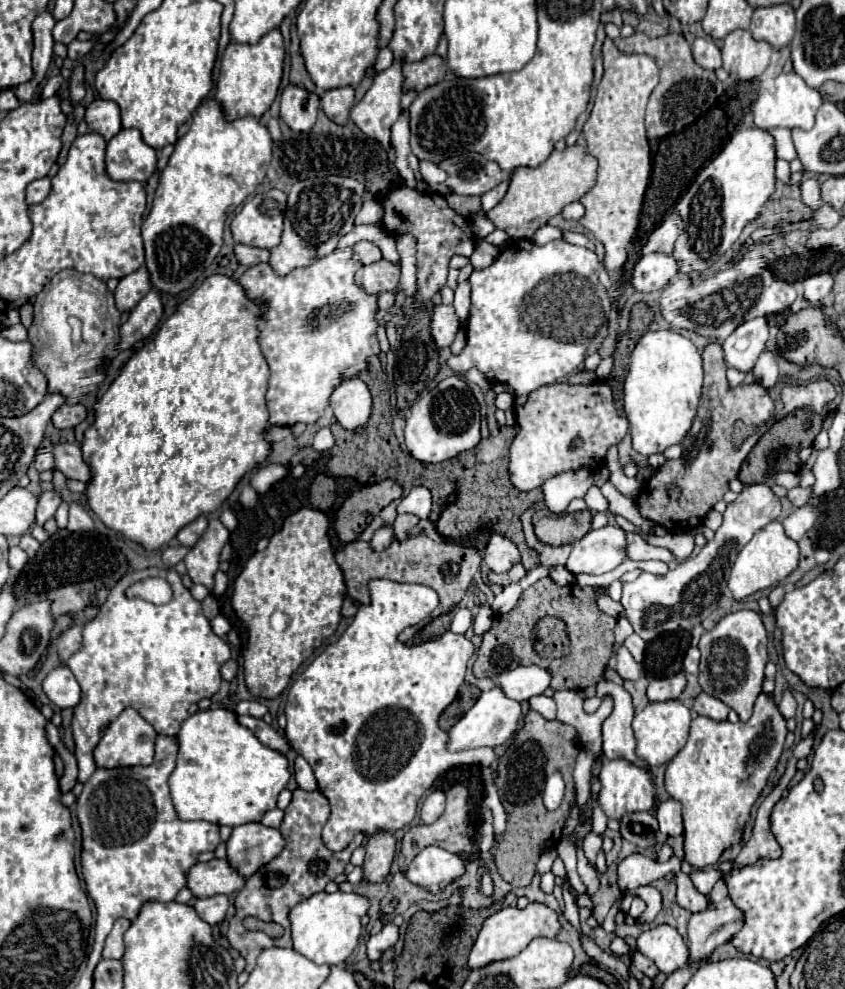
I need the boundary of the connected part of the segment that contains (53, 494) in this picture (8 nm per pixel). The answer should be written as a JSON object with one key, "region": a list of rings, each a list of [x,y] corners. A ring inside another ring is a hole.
{"region":[[[47,489],[39,497],[39,507],[37,507],[37,525],[43,525],[47,519],[51,519],[61,503],[61,493],[57,489]]]}

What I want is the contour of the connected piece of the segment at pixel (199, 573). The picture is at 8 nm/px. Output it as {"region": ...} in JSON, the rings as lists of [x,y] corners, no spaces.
{"region":[[[219,519],[209,521],[207,533],[197,541],[197,545],[185,557],[185,565],[193,583],[201,583],[207,589],[215,587],[215,573],[219,569],[219,553],[227,543],[229,531]]]}

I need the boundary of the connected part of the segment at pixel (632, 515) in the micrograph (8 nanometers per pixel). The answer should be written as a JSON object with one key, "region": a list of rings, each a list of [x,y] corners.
{"region":[[[609,481],[601,487],[601,493],[609,499],[609,511],[611,511],[613,515],[621,515],[621,517],[625,517],[627,521],[631,521],[633,525],[637,525],[639,529],[643,529],[645,533],[651,533],[649,527],[645,527],[645,521],[643,521],[643,517],[639,515],[639,509],[637,509],[635,501],[627,499],[625,495],[621,495]]]}

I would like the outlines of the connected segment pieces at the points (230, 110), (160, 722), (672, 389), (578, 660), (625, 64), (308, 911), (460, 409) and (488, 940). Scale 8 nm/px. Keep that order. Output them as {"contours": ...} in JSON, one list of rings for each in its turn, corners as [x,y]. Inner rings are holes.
{"contours":[[[[279,29],[269,31],[257,45],[229,43],[221,57],[221,75],[217,81],[215,99],[221,105],[223,117],[235,121],[241,117],[261,117],[277,97],[283,75],[285,47]]],[[[149,567],[125,575],[113,587],[97,617],[85,623],[81,649],[67,659],[81,685],[81,701],[73,715],[79,781],[85,783],[97,769],[93,747],[123,709],[133,707],[159,735],[177,735],[181,723],[189,717],[189,705],[219,691],[219,667],[229,657],[231,649],[227,641],[211,631],[201,603],[183,587],[177,571]],[[147,577],[165,579],[173,589],[173,599],[165,605],[153,605],[141,597],[125,595],[127,587]]],[[[647,331],[631,353],[629,375],[625,379],[625,415],[633,449],[649,457],[681,443],[697,415],[701,385],[703,367],[697,347],[675,331]]],[[[549,577],[533,583],[529,589],[525,589],[521,593],[517,605],[509,613],[493,617],[491,629],[483,635],[483,643],[479,647],[479,655],[473,665],[473,673],[477,677],[495,679],[499,673],[511,671],[517,665],[537,663],[537,665],[549,667],[549,671],[553,671],[551,687],[555,691],[561,691],[561,689],[581,691],[583,687],[595,685],[611,657],[611,649],[615,643],[613,629],[617,625],[617,617],[611,617],[597,607],[597,597],[599,597],[599,591],[595,587],[579,587],[577,583],[561,587]],[[547,615],[555,615],[555,617],[563,619],[567,625],[567,631],[571,637],[571,653],[565,657],[543,659],[535,653],[533,645],[531,645],[533,625],[541,617],[547,617]]],[[[607,37],[603,43],[603,79],[597,87],[597,97],[591,109],[591,115],[583,127],[587,147],[589,151],[599,159],[599,169],[597,169],[597,183],[591,189],[589,195],[581,199],[585,205],[585,215],[581,219],[581,225],[589,229],[589,233],[599,239],[605,245],[605,263],[603,267],[607,271],[619,271],[627,259],[627,247],[639,227],[639,215],[643,207],[643,197],[645,189],[649,185],[651,174],[651,149],[645,133],[645,107],[649,101],[651,91],[659,83],[659,65],[653,57],[643,55],[643,53],[623,53],[615,47],[615,43]]],[[[319,891],[317,895],[311,895],[309,899],[295,905],[289,913],[295,951],[299,951],[301,955],[305,955],[307,959],[311,959],[319,965],[343,963],[359,943],[361,917],[367,913],[369,907],[371,907],[369,897],[359,895],[359,893]]],[[[451,375],[435,389],[421,395],[421,399],[411,407],[405,427],[405,445],[415,459],[423,463],[441,463],[473,449],[481,441],[479,421],[481,415],[473,391],[459,375]]],[[[529,903],[525,909],[517,909],[517,907],[507,907],[507,909],[501,909],[499,913],[491,915],[485,923],[483,923],[483,929],[473,945],[473,951],[469,955],[469,967],[471,969],[477,969],[477,967],[483,967],[485,963],[489,961],[497,961],[497,959],[507,959],[507,957],[513,957],[517,953],[521,953],[531,939],[535,937],[557,937],[557,933],[563,929],[561,921],[559,921],[559,913],[543,903]]]]}

